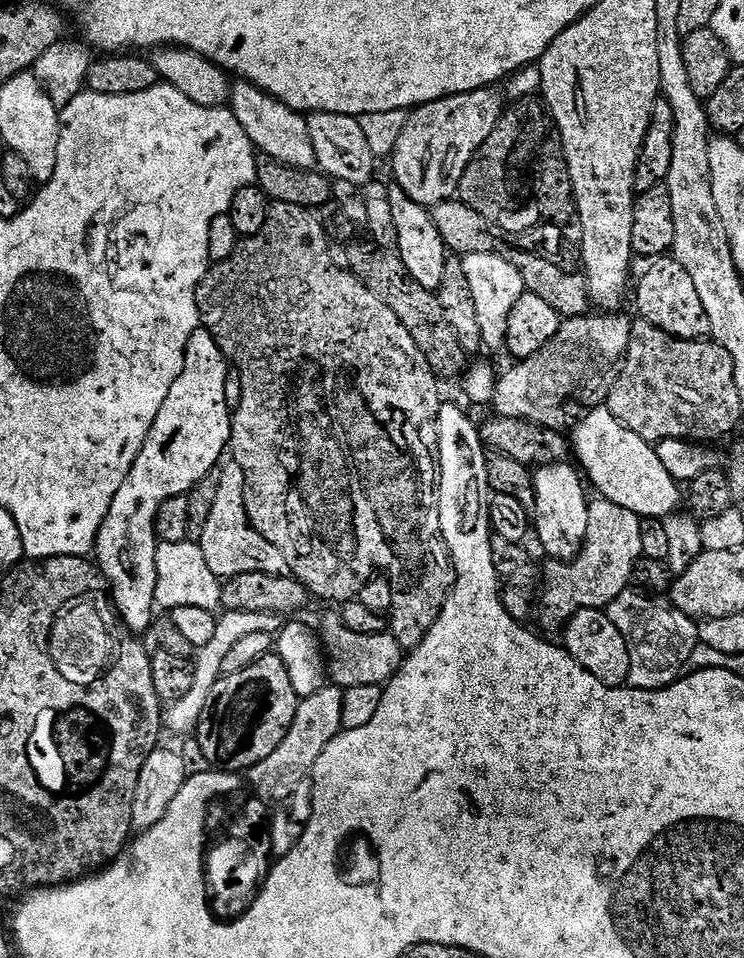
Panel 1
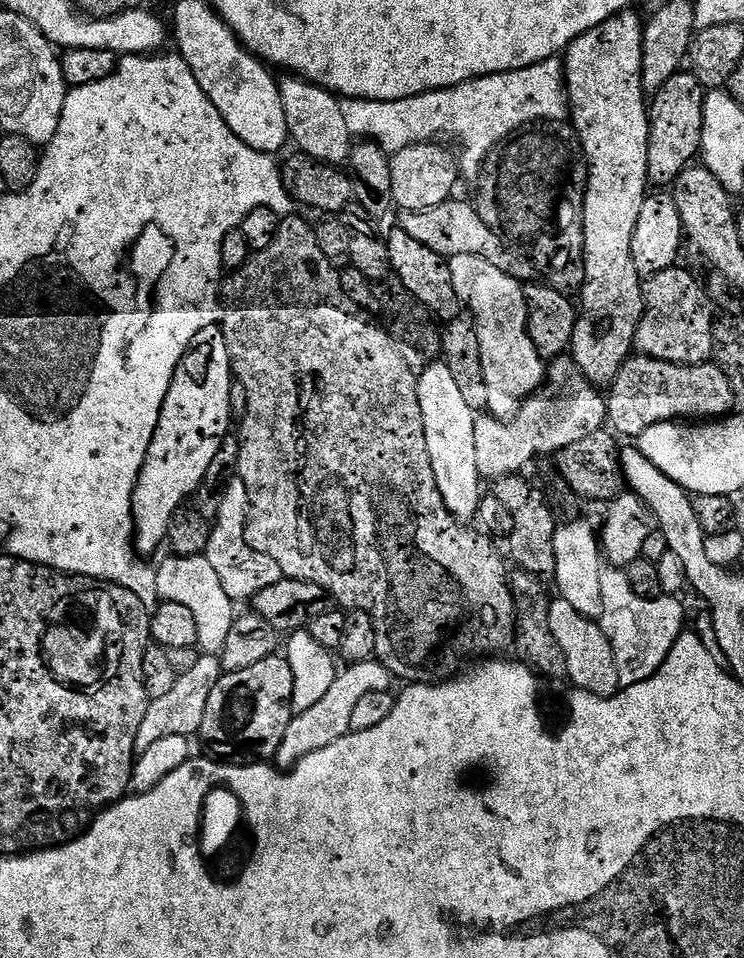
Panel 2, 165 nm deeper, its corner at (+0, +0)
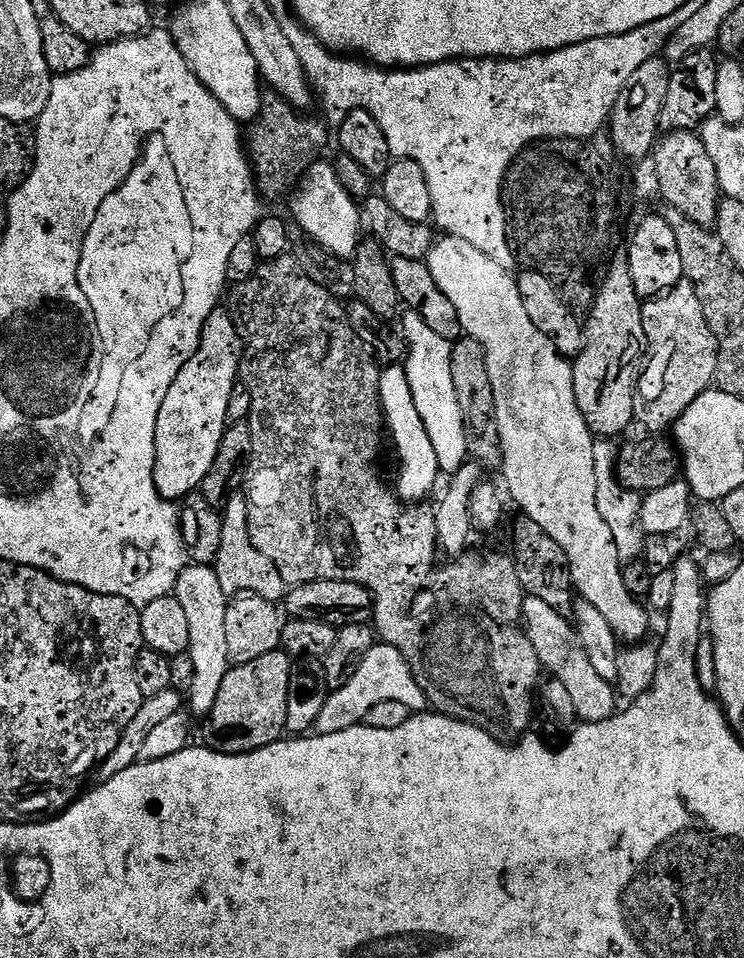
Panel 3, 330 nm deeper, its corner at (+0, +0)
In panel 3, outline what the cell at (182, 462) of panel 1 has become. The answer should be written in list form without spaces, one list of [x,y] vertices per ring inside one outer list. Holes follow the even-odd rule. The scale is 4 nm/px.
[[[218,306],[206,318],[206,326],[200,335],[200,349],[186,362],[186,366],[174,378],[174,386],[166,390],[162,410],[158,410],[156,427],[156,465],[154,482],[163,500],[183,501],[203,485],[210,466],[228,427],[226,406],[230,406],[230,394],[238,383],[242,349],[232,315]]]

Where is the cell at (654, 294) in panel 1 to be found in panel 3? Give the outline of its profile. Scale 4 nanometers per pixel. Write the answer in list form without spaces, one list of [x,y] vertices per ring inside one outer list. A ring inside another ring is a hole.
[[[685,279],[669,292],[643,301],[642,326],[646,352],[652,357],[640,373],[636,414],[649,433],[664,434],[696,398],[713,387],[720,345],[706,322],[706,314],[702,314],[696,288]]]

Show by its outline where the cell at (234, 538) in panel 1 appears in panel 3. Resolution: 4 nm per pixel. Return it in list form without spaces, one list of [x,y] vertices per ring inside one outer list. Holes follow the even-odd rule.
[[[243,494],[229,495],[223,509],[222,515],[222,550],[218,550],[218,558],[214,565],[218,574],[218,582],[222,582],[222,590],[228,597],[241,594],[266,598],[277,602],[283,601],[286,595],[286,585],[282,574],[261,554],[258,546],[250,542],[250,522],[248,521],[248,497]]]

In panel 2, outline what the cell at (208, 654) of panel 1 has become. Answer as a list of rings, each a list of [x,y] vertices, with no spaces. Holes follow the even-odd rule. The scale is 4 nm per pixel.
[[[216,654],[201,655],[191,671],[180,674],[178,682],[174,682],[174,690],[170,690],[162,698],[151,701],[146,710],[146,718],[142,726],[138,726],[136,739],[137,753],[149,749],[154,742],[175,735],[195,737],[202,726],[202,714],[206,714],[206,701],[210,699],[210,690],[220,681],[222,669],[220,658]]]

